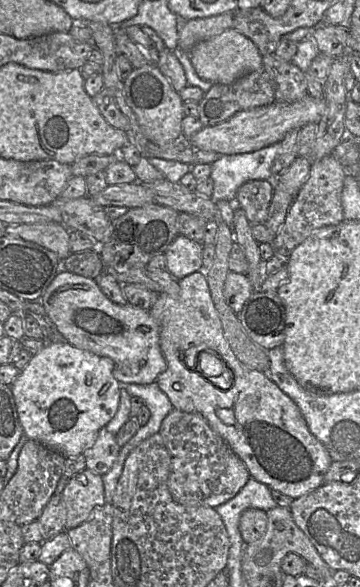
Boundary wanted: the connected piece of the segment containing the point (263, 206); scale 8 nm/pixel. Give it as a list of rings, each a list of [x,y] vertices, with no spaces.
[[[251,180],[238,189],[235,205],[244,211],[251,224],[264,224],[273,193],[274,183],[268,180]]]

